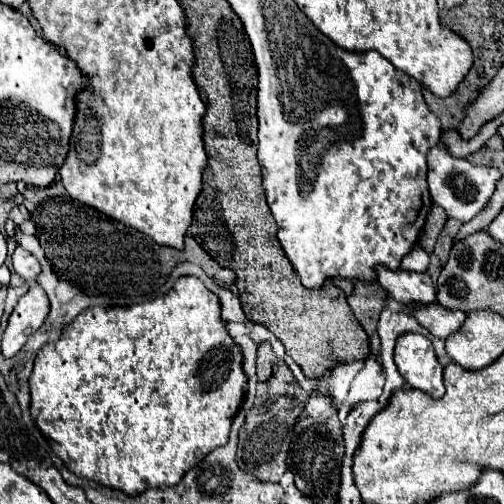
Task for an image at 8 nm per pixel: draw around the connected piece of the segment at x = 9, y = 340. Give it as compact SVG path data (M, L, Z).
M33 284L17 302L3 332L3 354L15 356L27 338L43 326L49 314L49 298L39 284Z

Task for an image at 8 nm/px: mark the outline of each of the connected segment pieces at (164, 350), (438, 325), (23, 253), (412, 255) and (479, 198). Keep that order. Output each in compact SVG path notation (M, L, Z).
M185 276L175 284L175 288L169 294L143 304L111 306L111 308L93 306L83 310L71 324L63 328L57 342L45 344L45 348L37 352L37 360L29 376L29 386L31 386L31 416L37 428L53 442L51 444L53 452L63 460L63 464L79 478L87 478L101 486L121 490L129 496L137 496L147 488L165 488L179 484L179 480L185 476L189 468L197 466L201 458L207 456L213 448L227 442L233 416L237 414L247 390L247 376L241 368L241 350L227 334L225 322L221 320L219 298L211 290L207 290L199 278Z
M423 304L419 308L415 308L415 306L411 306L411 308L401 306L401 310L411 314L411 316L415 316L433 336L443 338L443 340L447 336L455 334L463 326L463 322L467 318L465 312L461 312L461 310L447 310L441 304L427 304L427 308L423 308Z
M17 246L15 252L13 252L13 268L25 280L35 280L41 274L39 260L31 252L27 252L25 248L21 248L21 246Z
M415 246L401 262L403 270L415 270L415 272L425 272L427 266L429 266L429 254L419 246Z
M437 142L433 148L429 148L427 164L427 182L433 202L439 204L449 218L455 218L459 222L469 222L477 212L481 212L481 208L489 202L491 194L495 192L495 184L503 176L493 166L477 166L465 158L451 156L443 142Z

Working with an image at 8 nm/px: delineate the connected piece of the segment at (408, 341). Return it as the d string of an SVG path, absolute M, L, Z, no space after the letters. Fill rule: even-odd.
M399 336L395 346L395 364L411 388L423 390L433 398L441 398L445 394L443 368L437 362L433 346L425 336Z

